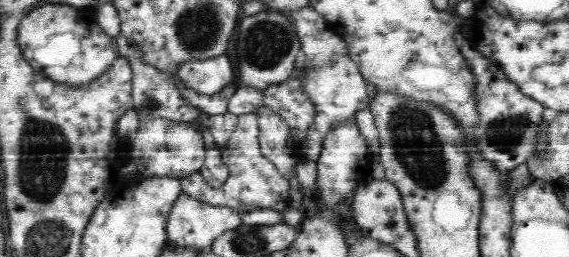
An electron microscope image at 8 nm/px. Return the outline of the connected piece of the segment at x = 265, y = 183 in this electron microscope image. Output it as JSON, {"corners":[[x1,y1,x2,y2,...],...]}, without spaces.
{"corners":[[254,115,238,116,238,124,229,142,221,147,221,154,225,165,229,168,228,181,218,189,208,188,199,172,181,179,183,193,211,203,216,206,231,207,241,216,254,210,273,209,277,212,290,209,291,201,288,194,288,181,283,179,274,166,258,146,259,124]]}

